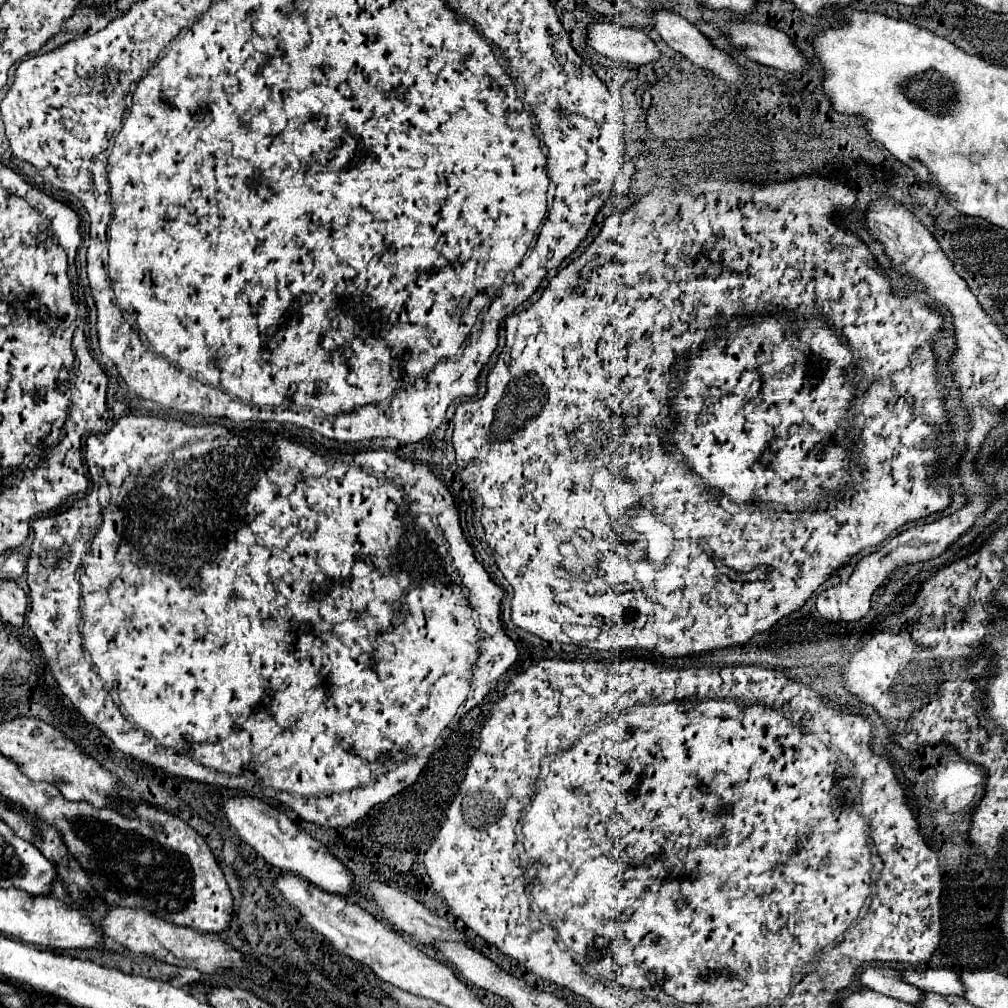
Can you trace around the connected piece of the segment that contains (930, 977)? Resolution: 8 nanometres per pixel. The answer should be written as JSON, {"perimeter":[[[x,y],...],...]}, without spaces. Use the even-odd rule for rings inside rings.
{"perimeter":[[[924,968],[924,970],[900,970],[904,982],[938,994],[956,994],[960,996],[960,980],[954,970],[948,968]]]}

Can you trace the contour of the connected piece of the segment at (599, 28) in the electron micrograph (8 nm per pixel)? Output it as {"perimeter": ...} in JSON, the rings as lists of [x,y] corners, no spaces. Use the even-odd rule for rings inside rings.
{"perimeter":[[[590,24],[586,34],[588,46],[612,60],[648,64],[660,56],[648,34],[636,28],[624,28],[616,24]]]}

